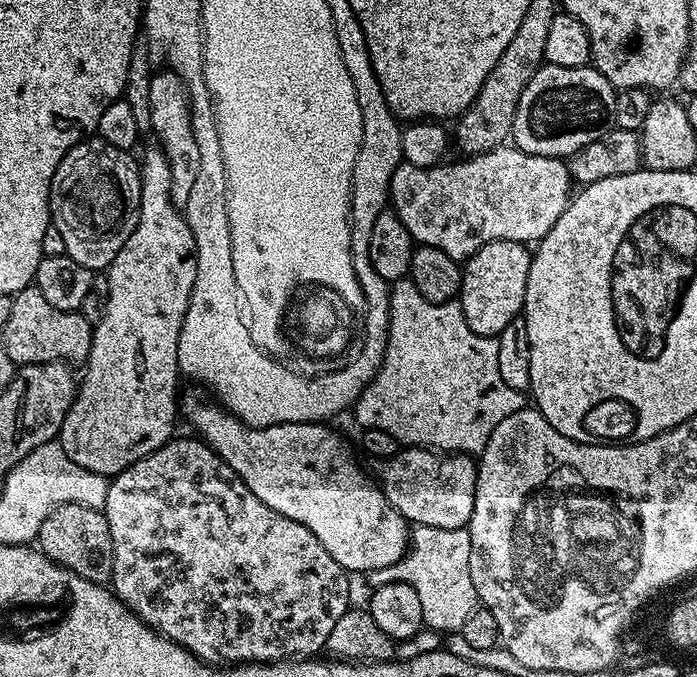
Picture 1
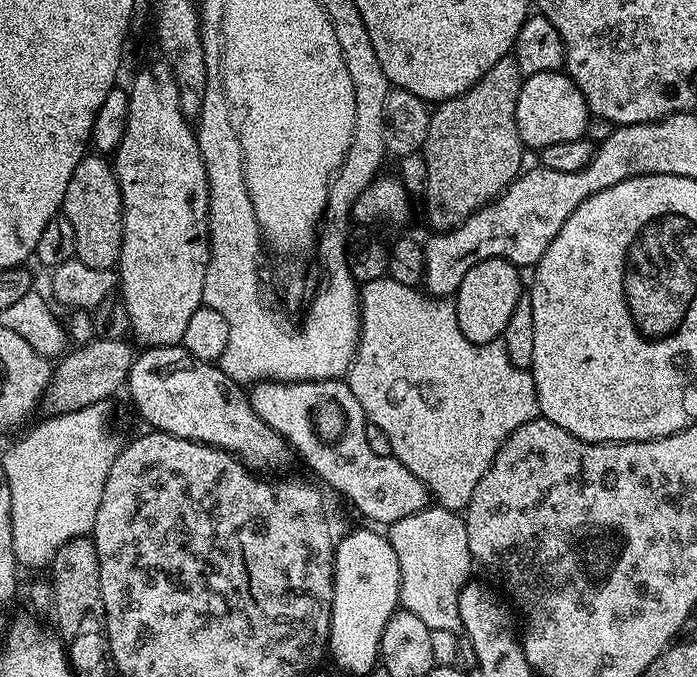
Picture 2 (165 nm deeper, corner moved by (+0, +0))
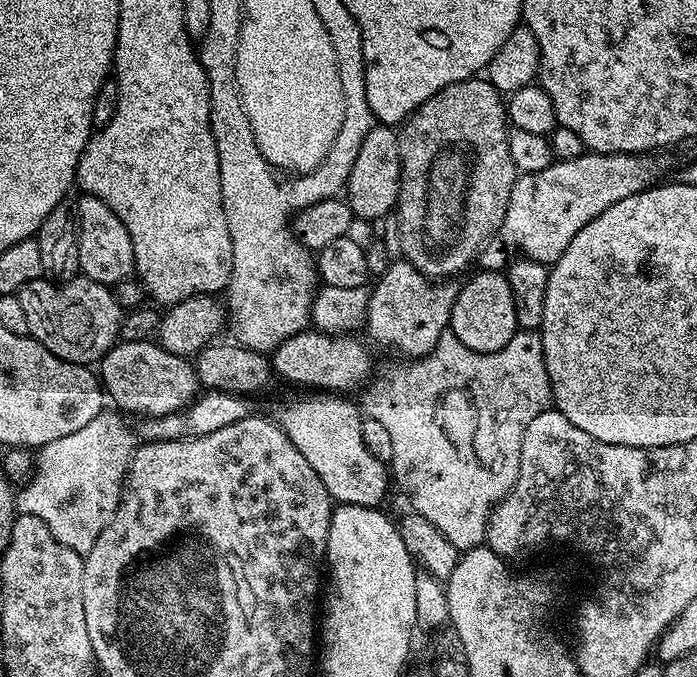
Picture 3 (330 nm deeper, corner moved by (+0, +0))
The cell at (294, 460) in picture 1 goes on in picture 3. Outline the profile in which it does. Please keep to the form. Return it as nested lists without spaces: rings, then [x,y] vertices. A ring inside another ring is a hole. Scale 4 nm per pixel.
[[[152,340],[117,342],[98,362],[102,387],[117,409],[137,412],[137,417],[161,416],[184,408],[196,399],[202,385],[191,359],[170,354]]]

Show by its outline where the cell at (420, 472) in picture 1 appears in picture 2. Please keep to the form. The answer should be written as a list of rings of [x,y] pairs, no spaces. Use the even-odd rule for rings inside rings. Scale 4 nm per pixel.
[[[343,379],[338,380],[261,380],[253,383],[250,388],[250,399],[253,410],[258,414],[258,418],[262,418],[262,422],[266,422],[266,426],[273,428],[277,434],[283,436],[288,441],[291,451],[296,452],[333,488],[336,492],[345,492],[348,495],[348,500],[365,516],[365,521],[375,522],[380,526],[389,526],[398,522],[400,518],[405,518],[406,515],[414,514],[416,511],[421,511],[423,508],[429,507],[430,493],[420,479],[414,474],[410,474],[410,470],[406,470],[406,466],[402,466],[402,462],[398,462],[395,456],[379,456],[374,454],[374,450],[370,450],[370,445],[366,442],[366,434],[364,433],[364,411],[362,406],[358,406],[358,398],[354,398],[354,394],[350,391],[347,383]]]

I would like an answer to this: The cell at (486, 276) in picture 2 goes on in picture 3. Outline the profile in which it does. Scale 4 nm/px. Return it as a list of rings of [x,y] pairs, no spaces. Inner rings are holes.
[[[480,270],[477,273],[477,276],[469,275],[469,280],[460,284],[460,293],[456,295],[452,307],[450,331],[456,335],[458,342],[462,342],[462,346],[470,346],[470,350],[497,352],[518,331],[514,314],[514,294],[510,294],[508,277],[503,271]]]

